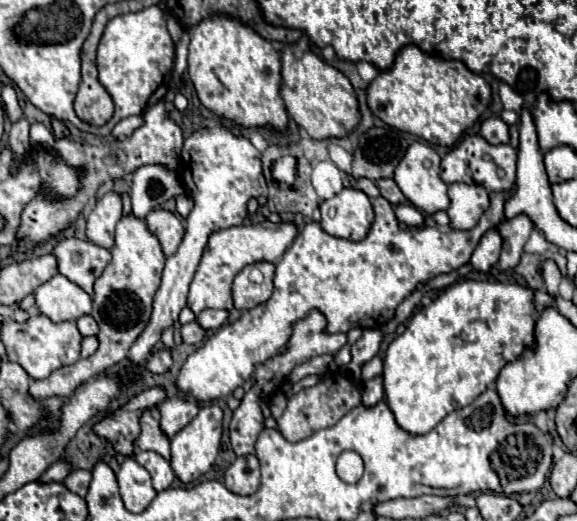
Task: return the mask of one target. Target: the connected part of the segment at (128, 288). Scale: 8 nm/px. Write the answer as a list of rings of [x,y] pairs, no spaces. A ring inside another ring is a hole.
[[[122,216],[116,226],[116,238],[112,246],[112,260],[108,262],[106,270],[94,284],[94,308],[92,316],[96,318],[100,332],[100,346],[90,358],[82,358],[76,364],[64,366],[52,372],[44,380],[30,382],[30,396],[36,400],[46,400],[52,396],[70,396],[82,382],[110,370],[118,362],[128,356],[130,346],[136,342],[140,332],[144,330],[146,322],[152,314],[152,298],[160,286],[160,276],[164,270],[164,254],[160,248],[160,240],[148,232],[148,226],[138,216]]]

